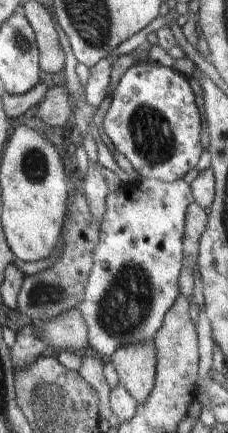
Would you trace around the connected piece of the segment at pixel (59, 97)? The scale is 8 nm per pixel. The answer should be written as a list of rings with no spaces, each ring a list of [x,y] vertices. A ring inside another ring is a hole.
[[[64,86],[51,87],[46,91],[44,100],[38,105],[41,119],[50,126],[63,128],[73,111],[73,103]]]

